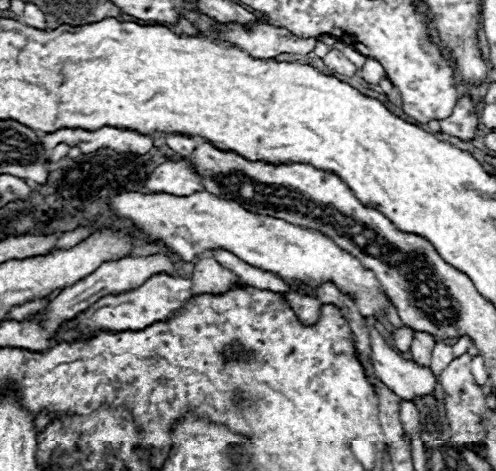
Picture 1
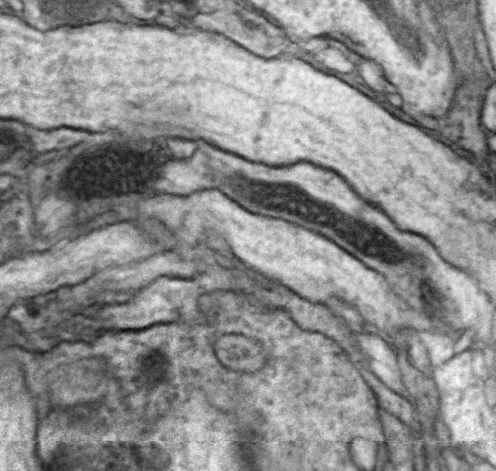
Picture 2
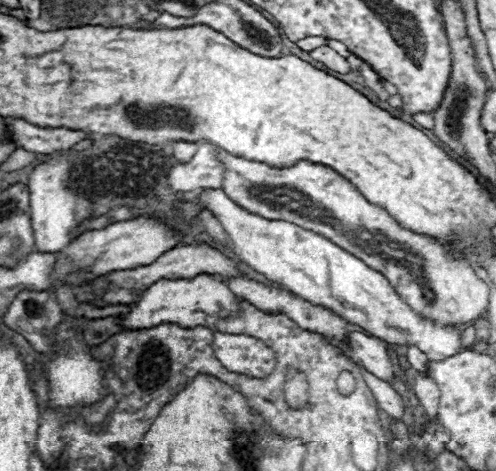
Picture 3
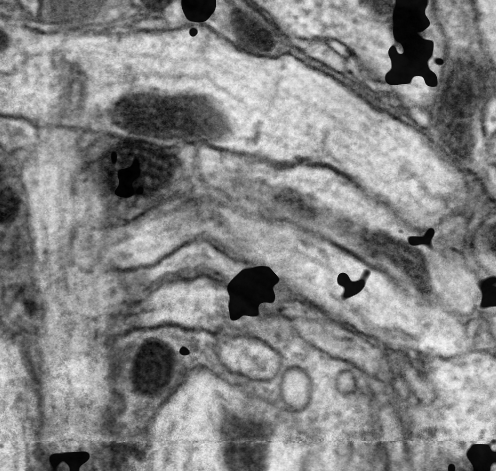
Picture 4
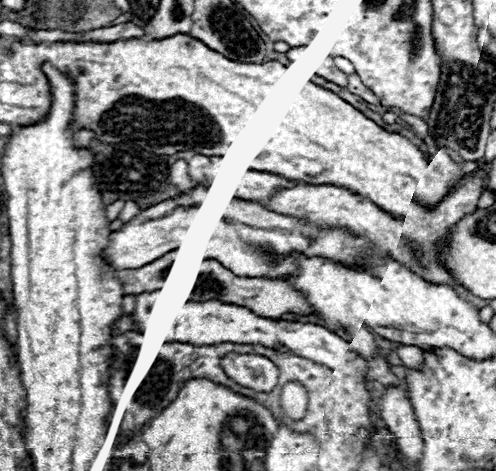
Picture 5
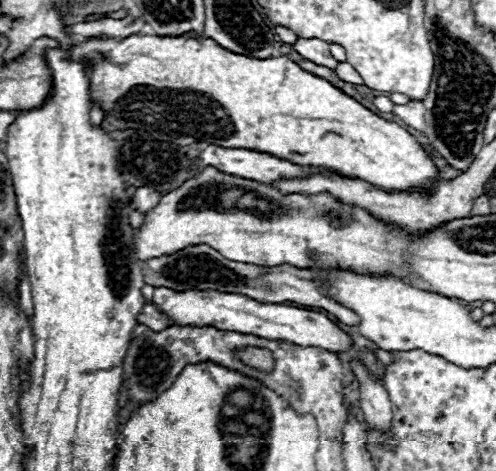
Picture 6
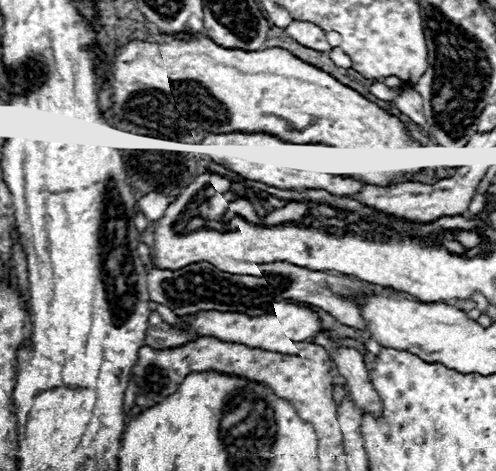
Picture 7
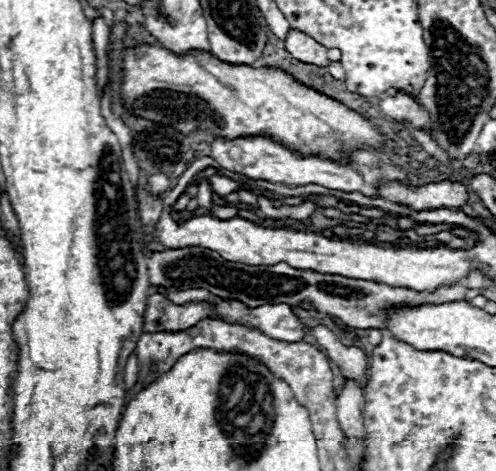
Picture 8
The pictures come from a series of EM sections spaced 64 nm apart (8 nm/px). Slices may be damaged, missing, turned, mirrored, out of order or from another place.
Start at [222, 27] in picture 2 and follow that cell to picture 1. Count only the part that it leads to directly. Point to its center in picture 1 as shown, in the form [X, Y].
[267, 41]

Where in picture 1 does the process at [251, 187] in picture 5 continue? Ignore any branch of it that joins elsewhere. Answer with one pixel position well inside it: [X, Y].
[178, 179]

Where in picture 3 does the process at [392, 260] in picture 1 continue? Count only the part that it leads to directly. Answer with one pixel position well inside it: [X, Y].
[317, 198]

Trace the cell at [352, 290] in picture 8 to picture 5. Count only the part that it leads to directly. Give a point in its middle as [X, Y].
[204, 280]

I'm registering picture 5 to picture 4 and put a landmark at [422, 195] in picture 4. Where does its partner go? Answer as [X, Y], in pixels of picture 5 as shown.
[428, 185]

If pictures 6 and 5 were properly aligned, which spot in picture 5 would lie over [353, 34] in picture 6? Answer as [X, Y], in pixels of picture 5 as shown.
[357, 49]

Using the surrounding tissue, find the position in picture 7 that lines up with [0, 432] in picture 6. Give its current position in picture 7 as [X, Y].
[3, 444]

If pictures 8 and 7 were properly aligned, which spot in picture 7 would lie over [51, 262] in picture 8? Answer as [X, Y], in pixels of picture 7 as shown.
[54, 277]

